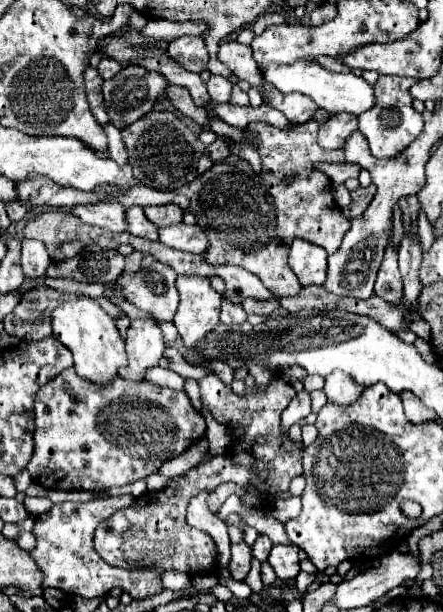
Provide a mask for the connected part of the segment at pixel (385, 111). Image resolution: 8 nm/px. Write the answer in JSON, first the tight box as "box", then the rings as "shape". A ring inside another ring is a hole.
{"box":[359,76,423,158],"shape":[[[379,76],[375,88],[375,106],[359,116],[359,130],[365,134],[369,142],[369,150],[375,158],[393,158],[405,146],[417,138],[423,130],[423,116],[415,112],[413,108],[413,96],[409,94],[409,88],[417,82],[417,78],[403,78],[403,76]]]}

